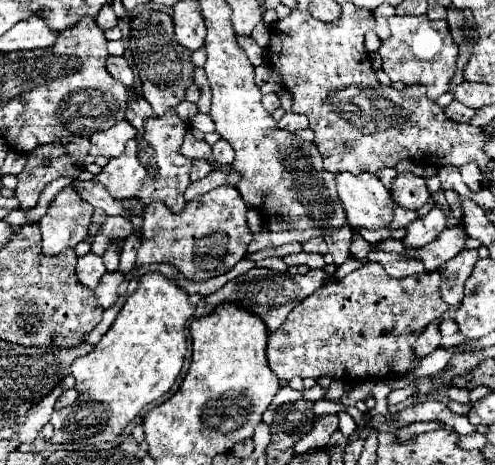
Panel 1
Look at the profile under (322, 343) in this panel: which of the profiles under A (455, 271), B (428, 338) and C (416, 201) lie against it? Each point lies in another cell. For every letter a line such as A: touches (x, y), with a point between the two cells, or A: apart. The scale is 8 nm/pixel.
A: touches (439, 292)
B: touches (418, 336)
C: apart

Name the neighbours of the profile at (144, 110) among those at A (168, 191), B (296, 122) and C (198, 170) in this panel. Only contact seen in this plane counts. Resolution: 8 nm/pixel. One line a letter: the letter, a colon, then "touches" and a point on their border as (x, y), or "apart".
A: touches (145, 124)
B: apart
C: apart

